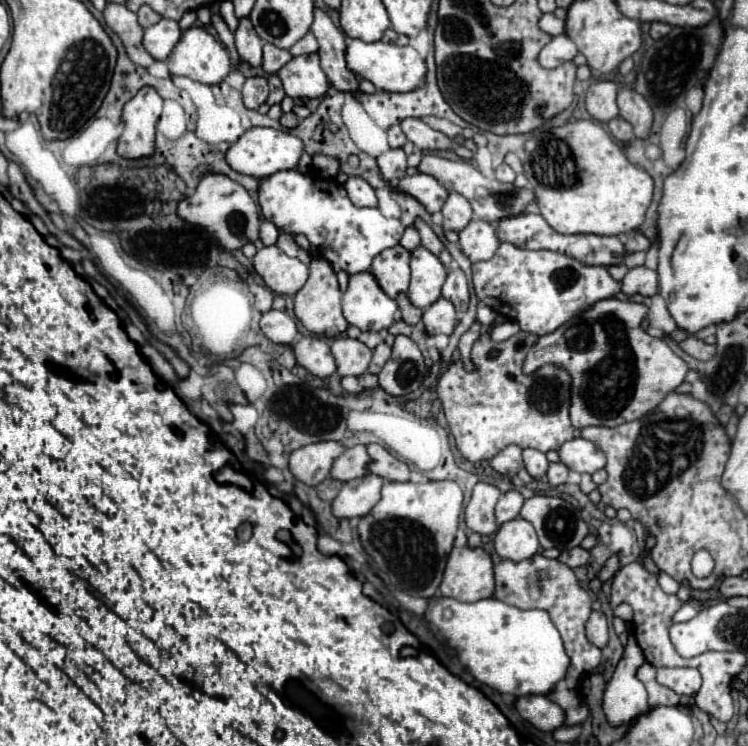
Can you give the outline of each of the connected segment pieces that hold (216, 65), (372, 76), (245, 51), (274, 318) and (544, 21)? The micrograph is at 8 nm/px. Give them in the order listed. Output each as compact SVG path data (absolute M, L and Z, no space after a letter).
M190 27L180 37L168 57L170 75L190 77L192 81L214 85L230 73L230 57L222 43L204 27Z
M360 39L348 41L346 65L354 75L374 83L378 91L388 91L388 93L412 91L424 83L424 75L426 75L426 63L412 47L398 47L394 43L382 43L382 41L376 43L364 43Z
M244 17L240 19L240 27L234 33L236 37L236 49L242 61L246 61L250 67L262 65L262 41L256 37L256 31L252 29L252 23Z
M276 309L262 313L260 329L268 339L282 345L290 345L298 337L295 321L292 321L284 311L276 311Z
M544 13L544 15L540 17L540 21L538 21L538 27L540 27L544 33L552 35L552 37L564 33L564 21L556 19L552 13Z

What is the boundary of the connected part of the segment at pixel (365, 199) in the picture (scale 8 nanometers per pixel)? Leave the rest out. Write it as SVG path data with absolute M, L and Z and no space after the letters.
M348 177L348 181L344 183L344 189L348 191L348 197L356 207L376 207L378 205L374 189L362 177Z

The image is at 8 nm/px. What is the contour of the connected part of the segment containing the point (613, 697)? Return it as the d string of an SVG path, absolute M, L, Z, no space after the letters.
M630 635L628 637L628 645L624 649L624 657L620 659L610 683L606 685L606 691L604 691L604 713L606 713L606 719L612 727L620 727L620 725L632 725L640 715L648 713L648 701L646 701L646 689L644 685L636 679L636 669L644 663L644 655L640 651L640 647L636 645L636 639Z

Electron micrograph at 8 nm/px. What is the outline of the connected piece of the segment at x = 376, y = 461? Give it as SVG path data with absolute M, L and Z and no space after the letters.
M368 445L368 455L370 455L370 463L368 463L368 471L386 479L386 481L408 481L410 475L410 467L404 461L398 461L394 455L390 455L382 445Z

